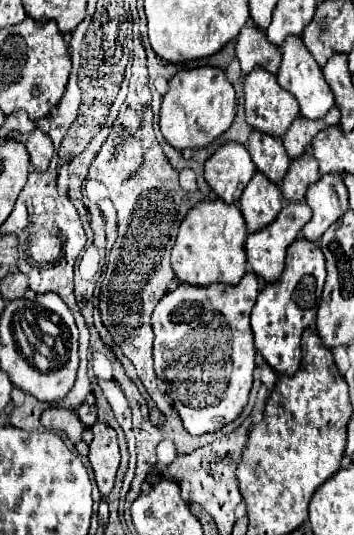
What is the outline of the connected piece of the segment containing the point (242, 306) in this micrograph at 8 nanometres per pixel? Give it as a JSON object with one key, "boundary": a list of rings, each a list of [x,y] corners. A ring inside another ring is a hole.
{"boundary":[[[246,274],[240,284],[216,284],[210,288],[180,284],[174,292],[164,294],[152,312],[154,330],[154,368],[156,376],[168,384],[168,396],[178,410],[184,428],[192,436],[202,436],[220,430],[224,424],[234,422],[248,404],[248,394],[252,388],[254,356],[256,348],[250,330],[250,312],[256,304],[260,292],[260,282],[254,274]]]}

